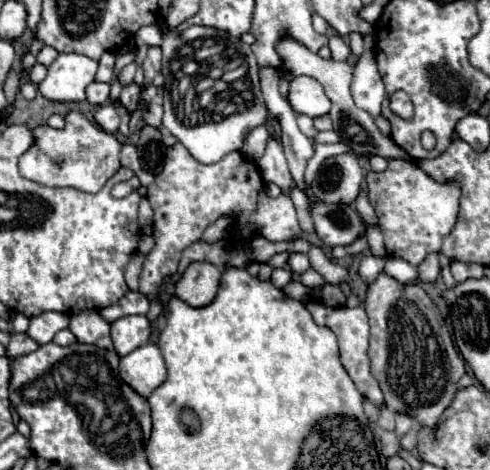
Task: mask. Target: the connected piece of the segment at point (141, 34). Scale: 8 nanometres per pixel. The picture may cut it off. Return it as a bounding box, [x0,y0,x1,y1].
[134,25,162,47]

